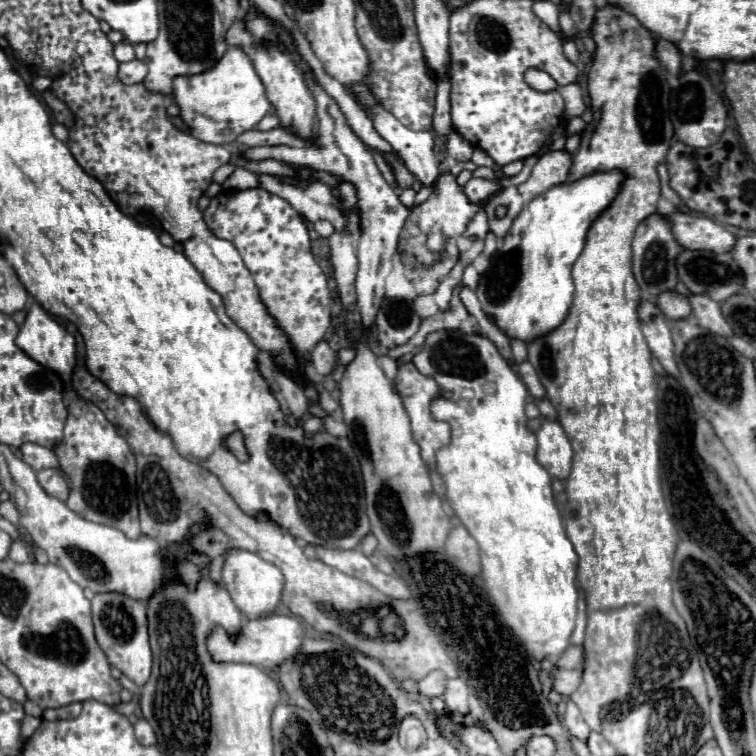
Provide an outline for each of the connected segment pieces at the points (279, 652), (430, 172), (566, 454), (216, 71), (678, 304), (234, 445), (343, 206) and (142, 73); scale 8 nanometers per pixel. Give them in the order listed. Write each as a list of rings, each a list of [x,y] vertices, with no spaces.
[[[269,614],[263,618],[247,620],[237,636],[231,636],[225,628],[217,626],[207,638],[207,650],[215,662],[241,662],[241,664],[255,664],[263,666],[267,670],[273,670],[289,656],[295,656],[299,652],[301,640],[305,638],[305,630],[299,624],[297,618],[281,616],[281,614]]]
[[[353,86],[353,92],[359,96],[361,104],[367,106],[367,116],[373,120],[377,132],[393,146],[393,150],[397,154],[403,156],[407,168],[421,180],[421,184],[425,186],[435,186],[437,178],[439,178],[439,160],[433,152],[433,144],[435,144],[435,134],[433,132],[415,132],[415,130],[409,130],[407,126],[403,126],[399,120],[395,120],[395,116],[391,116],[391,112],[387,112],[385,108],[381,106],[375,106],[375,98],[371,96],[371,92],[365,88],[365,86]]]
[[[541,418],[541,428],[537,434],[537,460],[547,468],[547,472],[555,478],[567,478],[571,472],[573,448],[559,420]]]
[[[229,46],[223,60],[219,60],[211,72],[203,72],[199,76],[177,76],[173,96],[181,108],[181,118],[191,128],[191,134],[209,144],[233,142],[241,132],[253,130],[273,108],[249,56],[237,46]]]
[[[675,290],[661,292],[657,296],[657,306],[669,320],[681,320],[691,316],[691,306],[687,304],[687,298],[683,294],[677,294]]]
[[[231,434],[227,438],[227,446],[231,448],[231,452],[235,452],[235,456],[239,456],[239,460],[247,458],[247,452],[245,452],[245,446],[243,446],[243,438],[239,434]]]
[[[343,180],[341,184],[331,188],[331,194],[337,200],[337,208],[343,212],[343,216],[357,214],[359,216],[359,204],[357,204],[357,190],[351,182]]]
[[[131,60],[119,64],[119,80],[123,84],[139,84],[147,76],[147,66],[143,60]]]

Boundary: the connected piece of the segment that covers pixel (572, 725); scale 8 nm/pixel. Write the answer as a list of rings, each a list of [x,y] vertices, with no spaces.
[[[567,702],[567,712],[565,712],[565,718],[563,718],[563,726],[569,730],[571,736],[579,738],[581,742],[587,742],[587,738],[591,734],[591,730],[587,728],[587,724],[581,718],[579,708],[575,708],[575,704],[571,704],[571,702]]]

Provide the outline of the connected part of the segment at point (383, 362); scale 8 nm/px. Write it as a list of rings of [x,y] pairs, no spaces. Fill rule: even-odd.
[[[379,356],[379,366],[383,368],[383,372],[393,380],[395,372],[397,372],[397,360],[389,358],[389,356]]]

